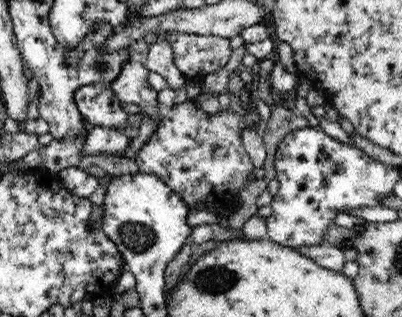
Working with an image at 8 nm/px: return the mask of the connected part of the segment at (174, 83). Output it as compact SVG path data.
M158 32L156 42L149 45L146 67L149 71L161 74L172 90L185 88L188 80L174 64L173 50L164 35Z

